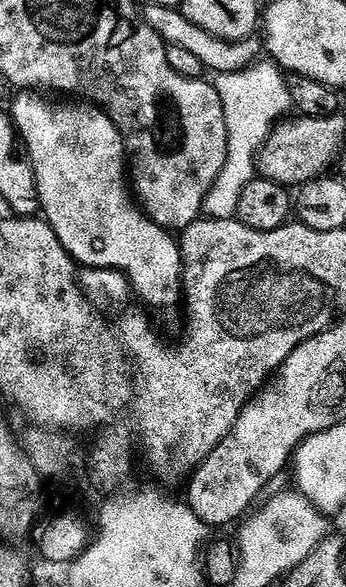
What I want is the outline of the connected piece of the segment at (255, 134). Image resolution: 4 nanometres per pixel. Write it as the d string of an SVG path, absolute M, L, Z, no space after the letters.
M256 63L236 73L218 74L214 82L227 120L227 158L203 204L204 214L212 221L229 221L238 214L241 191L257 177L259 150L271 136L273 127L293 109L284 74L274 64L263 64Z

